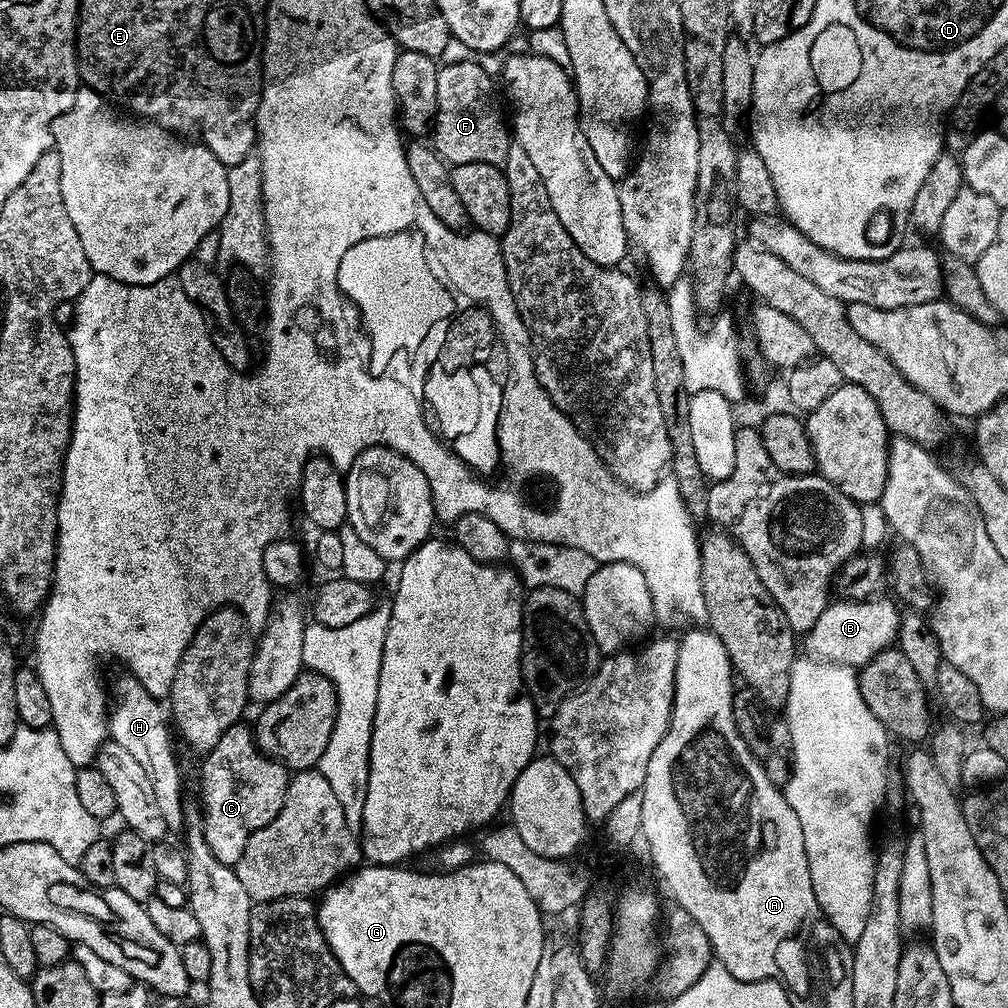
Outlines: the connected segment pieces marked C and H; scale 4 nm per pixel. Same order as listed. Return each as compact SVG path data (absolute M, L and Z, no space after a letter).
M244 722L230 726L203 760L200 796L204 799L202 819L206 846L214 850L218 862L234 866L242 858L250 834L278 818L286 802L290 772L280 761L260 751L253 729L249 725L247 728Z
M123 674L110 684L110 696L116 701L112 704L112 713L106 716L106 732L118 746L142 762L142 770L146 770L146 778L150 778L150 786L154 789L154 799L158 802L158 810L162 810L162 818L166 818L166 826L170 830L180 830L186 824L186 807L184 808L184 780L180 777L180 764L176 761L176 752L172 749L170 716L159 699L150 695L142 684L130 674Z

